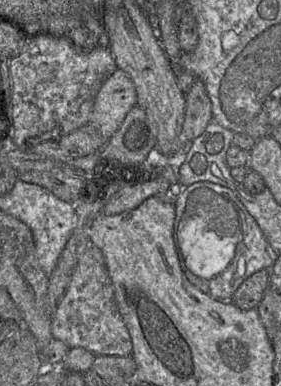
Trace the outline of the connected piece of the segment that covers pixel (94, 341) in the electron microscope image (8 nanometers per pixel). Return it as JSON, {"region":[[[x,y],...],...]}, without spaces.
{"region":[[[90,244],[79,258],[70,283],[56,305],[51,333],[70,348],[82,347],[97,355],[131,356],[132,341],[118,310],[104,256]]]}

